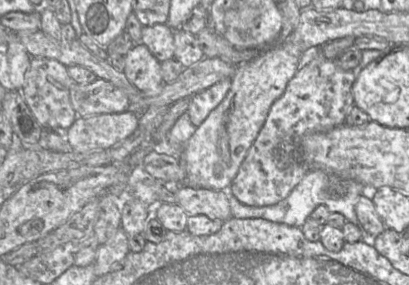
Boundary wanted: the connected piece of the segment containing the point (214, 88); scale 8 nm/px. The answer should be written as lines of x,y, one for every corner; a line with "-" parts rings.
225,78
191,97
187,112
195,127
199,127
224,100
231,86
232,78

